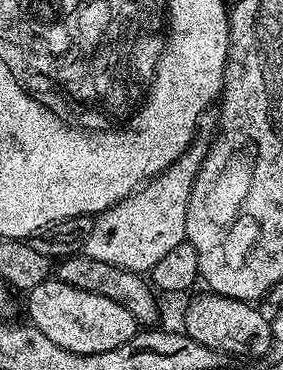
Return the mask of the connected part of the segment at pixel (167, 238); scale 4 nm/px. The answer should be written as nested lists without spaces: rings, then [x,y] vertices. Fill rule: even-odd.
[[[204,130],[197,131],[190,147],[166,171],[159,172],[124,200],[99,213],[92,221],[90,238],[86,238],[82,249],[83,255],[98,258],[98,262],[110,262],[110,266],[148,274],[169,250],[185,243],[190,190],[212,141],[213,137],[207,136]]]

